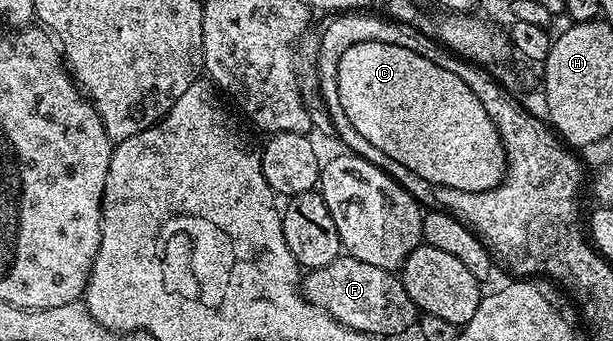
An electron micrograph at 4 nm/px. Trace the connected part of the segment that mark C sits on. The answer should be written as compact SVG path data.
M360 43L347 47L346 55L342 57L340 81L339 106L349 123L361 135L370 138L373 147L380 148L385 155L404 164L416 176L432 186L449 186L451 183L461 183L462 170L466 170L464 187L468 192L501 187L506 176L507 160L498 125L492 116L482 113L480 100L476 100L472 88L468 88L468 84L464 84L453 72L436 68L432 61L416 56L416 52L408 52L393 44Z

